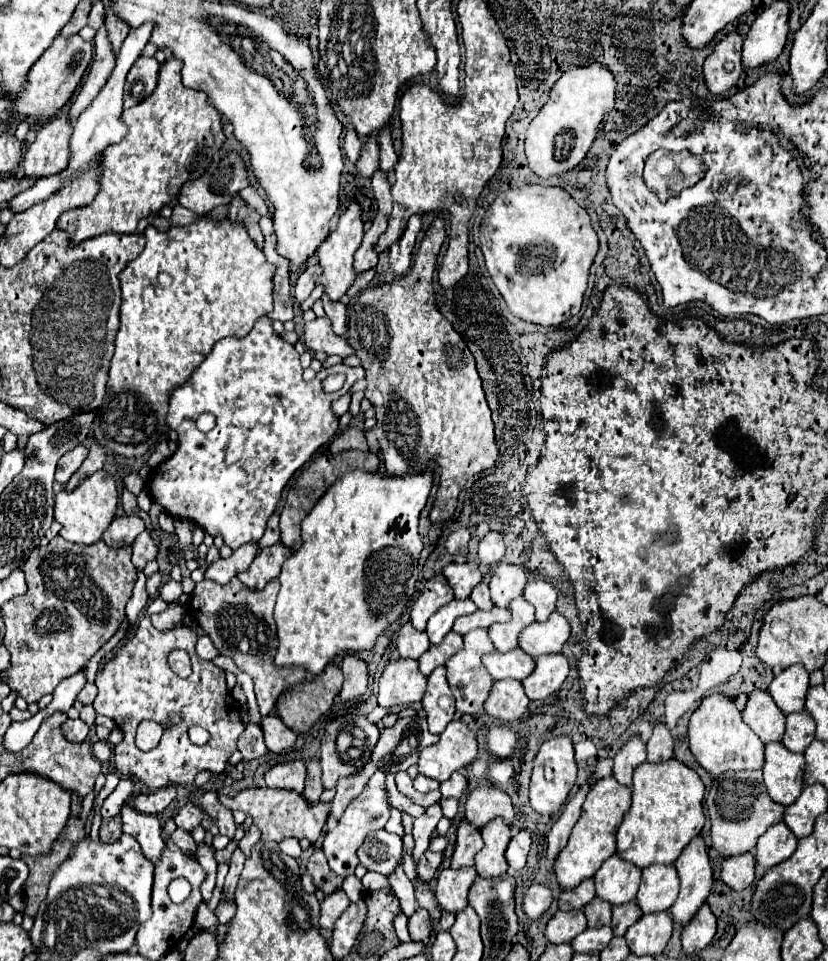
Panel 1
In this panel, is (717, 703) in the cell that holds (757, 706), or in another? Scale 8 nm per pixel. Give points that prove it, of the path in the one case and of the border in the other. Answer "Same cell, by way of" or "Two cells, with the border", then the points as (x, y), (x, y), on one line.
Two cells, with the border (742, 712), (746, 725), (749, 725), (750, 729), (753, 729), (754, 733), (766, 745)

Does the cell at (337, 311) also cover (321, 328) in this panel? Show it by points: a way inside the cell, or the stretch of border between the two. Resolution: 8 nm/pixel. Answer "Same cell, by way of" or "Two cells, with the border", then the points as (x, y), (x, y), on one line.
Two cells, with the border (326, 316), (329, 317), (330, 321), (332, 322), (333, 332), (335, 334), (338, 334), (339, 336), (345, 336)

